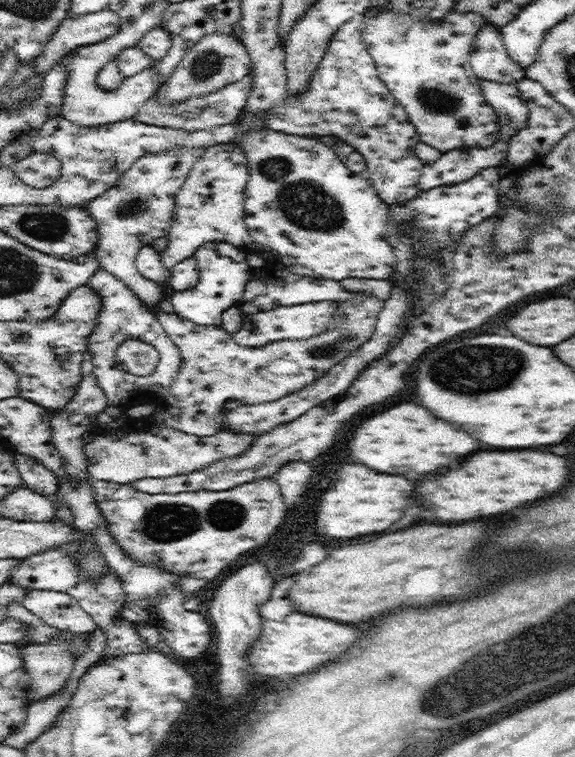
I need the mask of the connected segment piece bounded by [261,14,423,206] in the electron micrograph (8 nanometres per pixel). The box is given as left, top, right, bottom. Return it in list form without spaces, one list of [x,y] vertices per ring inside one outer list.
[[[363,14],[361,18],[343,22],[343,26],[339,26],[331,36],[329,50],[311,76],[309,90],[299,92],[299,96],[289,96],[289,92],[285,92],[283,104],[267,112],[265,120],[261,120],[261,126],[279,134],[339,138],[363,156],[363,176],[371,182],[377,196],[385,204],[407,204],[421,192],[419,178],[423,164],[413,150],[419,142],[419,136],[409,124],[405,110],[395,102],[379,78],[375,60],[367,52],[367,44],[361,40],[363,26]]]

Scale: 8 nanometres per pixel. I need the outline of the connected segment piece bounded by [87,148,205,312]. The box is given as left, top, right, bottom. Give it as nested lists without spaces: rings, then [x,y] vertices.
[[[175,148],[163,150],[159,154],[147,154],[147,158],[135,162],[133,170],[125,174],[113,190],[107,190],[105,196],[87,204],[95,222],[99,222],[99,246],[95,252],[101,260],[101,266],[127,282],[137,292],[141,302],[145,302],[145,306],[149,306],[153,312],[159,312],[159,302],[167,296],[163,296],[159,282],[143,276],[137,260],[145,246],[153,246],[155,240],[167,238],[171,232],[177,194],[187,182],[189,172],[195,168],[195,162],[199,162],[203,154],[203,148]]]

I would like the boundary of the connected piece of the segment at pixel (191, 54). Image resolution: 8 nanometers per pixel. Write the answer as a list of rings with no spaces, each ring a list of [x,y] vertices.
[[[223,32],[207,34],[201,38],[201,42],[197,42],[191,50],[185,52],[183,60],[175,66],[173,76],[165,84],[161,84],[159,100],[165,100],[165,104],[175,106],[177,102],[185,102],[189,98],[201,98],[211,92],[223,90],[229,84],[239,82],[249,72],[251,72],[251,58],[243,42],[237,42],[233,34],[223,34]]]

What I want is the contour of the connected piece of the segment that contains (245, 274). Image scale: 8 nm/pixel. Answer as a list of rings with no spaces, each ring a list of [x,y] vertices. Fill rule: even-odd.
[[[207,242],[195,254],[199,262],[199,284],[193,290],[173,292],[169,302],[173,304],[173,312],[185,320],[191,320],[199,326],[219,326],[221,328],[221,314],[223,310],[231,308],[243,298],[245,284],[251,278],[251,266],[247,264],[245,250],[227,244],[227,242]]]

